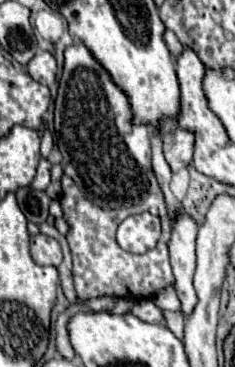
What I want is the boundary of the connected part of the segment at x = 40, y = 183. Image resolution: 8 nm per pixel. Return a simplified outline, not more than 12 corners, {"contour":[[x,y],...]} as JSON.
{"contour":[[46,158],[38,164],[32,182],[36,190],[44,190],[50,184],[50,164]]}

